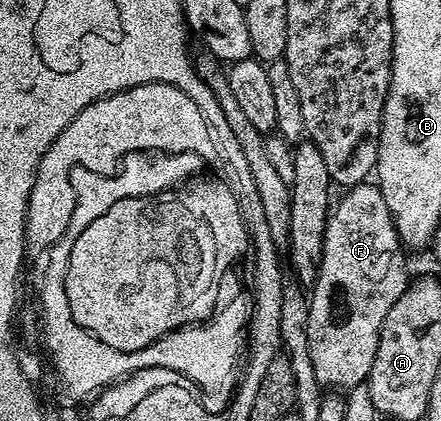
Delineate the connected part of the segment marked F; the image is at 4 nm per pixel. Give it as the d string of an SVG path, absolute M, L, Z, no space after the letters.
M369 181L350 186L347 195L330 212L325 225L324 247L316 283L309 293L307 341L316 379L323 387L353 387L364 384L378 350L383 320L409 285L406 252L383 200L380 186Z

